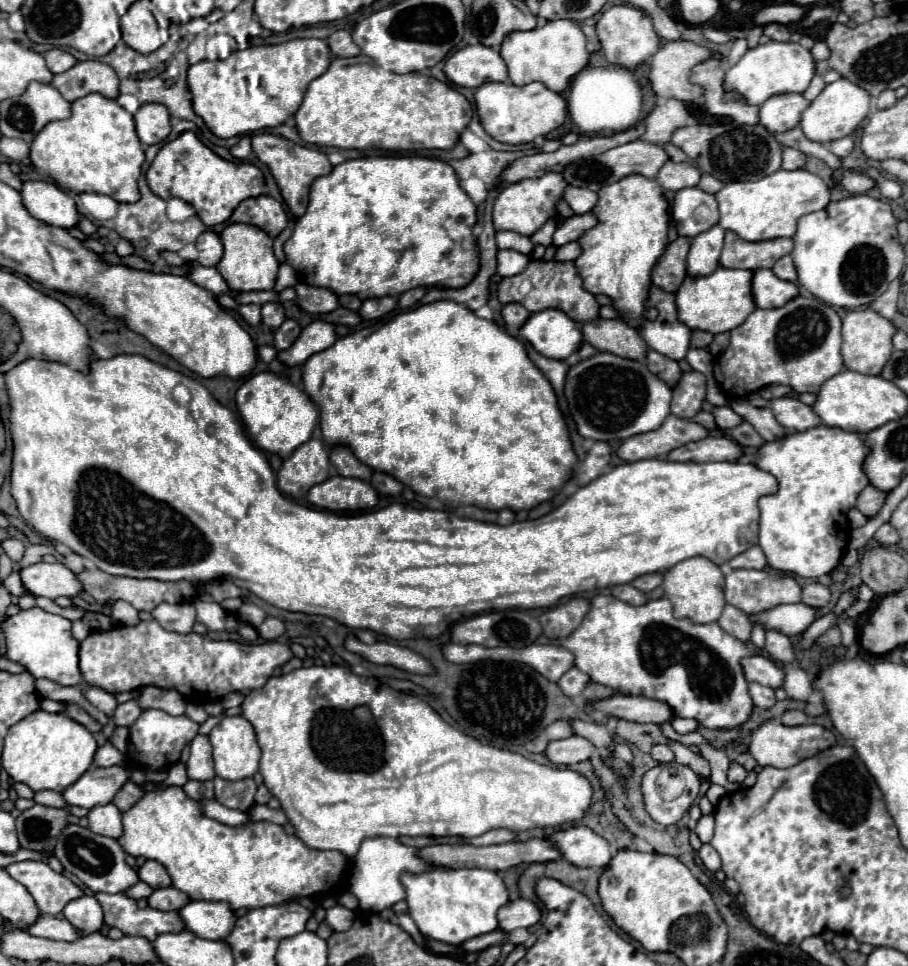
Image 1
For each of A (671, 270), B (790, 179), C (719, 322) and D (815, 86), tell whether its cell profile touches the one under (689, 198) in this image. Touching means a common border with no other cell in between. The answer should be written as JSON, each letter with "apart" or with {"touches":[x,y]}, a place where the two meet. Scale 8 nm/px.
{"A":{"touches":[685,235]},"B":{"touches":[718,209]},"C":"apart","D":"apart"}

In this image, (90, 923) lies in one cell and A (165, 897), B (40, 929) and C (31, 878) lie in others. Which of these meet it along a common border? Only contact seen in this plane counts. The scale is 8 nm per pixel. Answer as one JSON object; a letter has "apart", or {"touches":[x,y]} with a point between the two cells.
{"A":"apart","B":{"touches":[73,924]},"C":{"touches":[69,901]}}

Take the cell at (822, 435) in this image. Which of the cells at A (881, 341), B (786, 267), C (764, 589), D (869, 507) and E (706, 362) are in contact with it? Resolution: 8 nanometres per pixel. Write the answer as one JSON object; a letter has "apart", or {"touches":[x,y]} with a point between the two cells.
{"A":"apart","B":"apart","C":{"touches":[779,572]},"D":{"touches":[860,493]},"E":"apart"}

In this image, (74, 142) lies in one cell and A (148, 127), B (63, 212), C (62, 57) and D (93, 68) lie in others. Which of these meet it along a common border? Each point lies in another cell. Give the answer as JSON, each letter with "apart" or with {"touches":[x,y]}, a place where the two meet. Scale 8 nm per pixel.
{"A":{"touches":[136,133]},"B":{"touches":[57,185]},"C":"apart","D":{"touches":[92,93]}}

